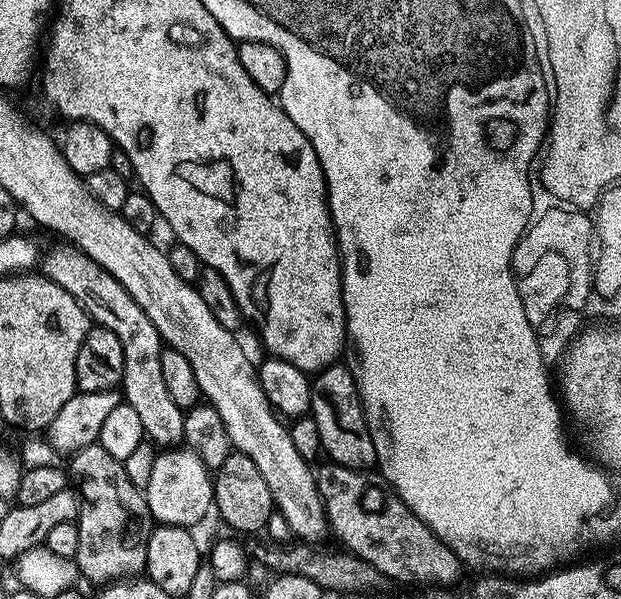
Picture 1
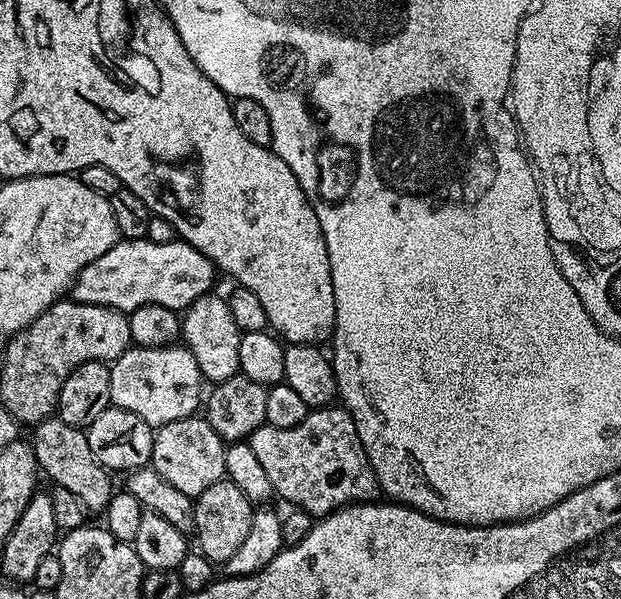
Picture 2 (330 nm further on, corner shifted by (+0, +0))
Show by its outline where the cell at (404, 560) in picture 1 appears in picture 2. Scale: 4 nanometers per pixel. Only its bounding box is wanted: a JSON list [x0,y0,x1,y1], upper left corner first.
[246,406,377,517]

